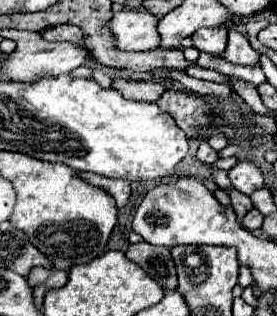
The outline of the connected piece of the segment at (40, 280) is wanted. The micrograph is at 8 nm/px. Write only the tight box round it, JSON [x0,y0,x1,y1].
[29,268,69,288]

